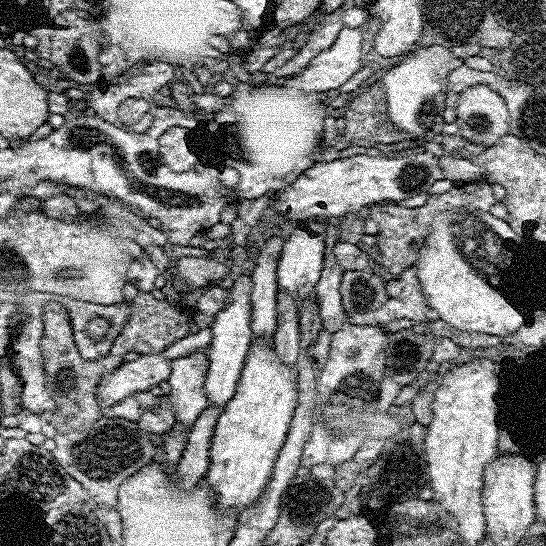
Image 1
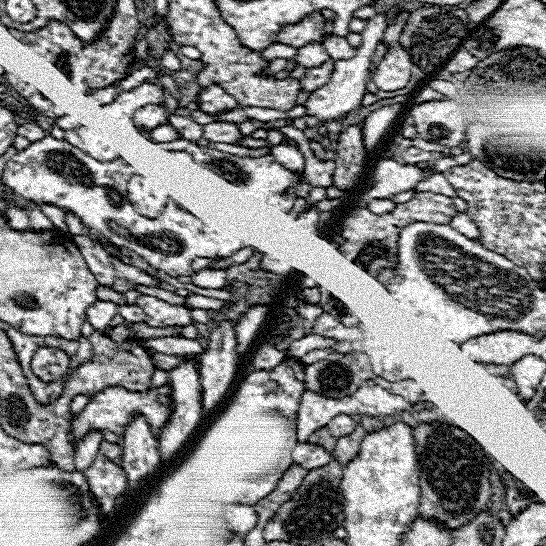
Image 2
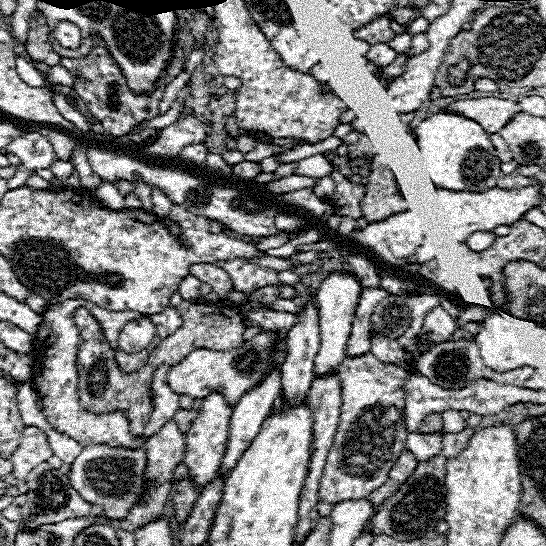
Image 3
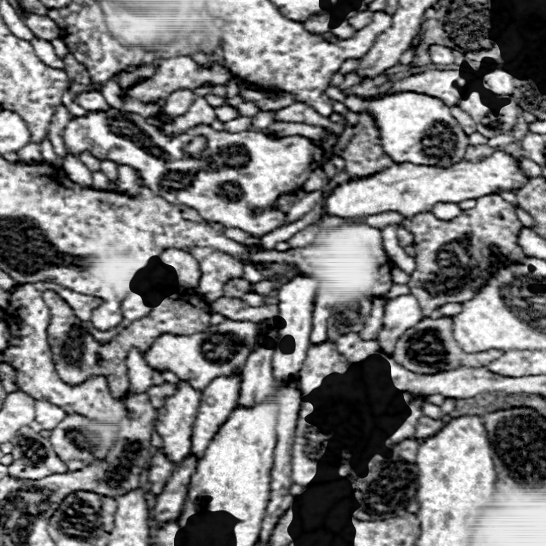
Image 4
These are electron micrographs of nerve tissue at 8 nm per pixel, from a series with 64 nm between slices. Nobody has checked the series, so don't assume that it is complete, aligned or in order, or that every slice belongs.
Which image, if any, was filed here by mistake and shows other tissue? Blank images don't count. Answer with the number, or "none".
none

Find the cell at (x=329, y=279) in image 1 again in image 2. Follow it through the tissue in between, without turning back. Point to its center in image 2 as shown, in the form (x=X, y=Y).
(x=266, y=359)

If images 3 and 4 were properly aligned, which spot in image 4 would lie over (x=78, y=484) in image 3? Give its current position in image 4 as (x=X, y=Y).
(x=59, y=447)

